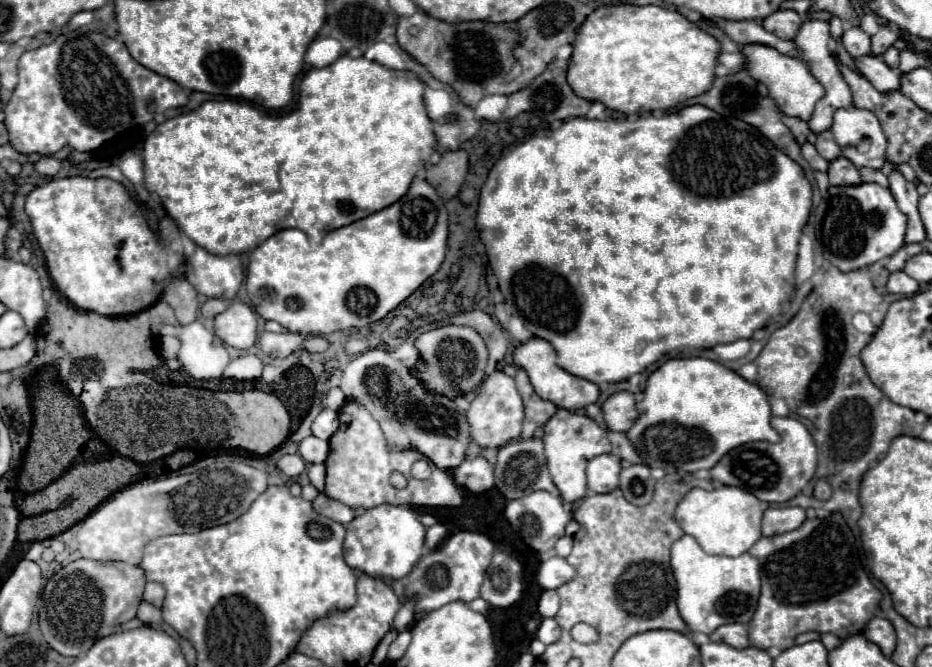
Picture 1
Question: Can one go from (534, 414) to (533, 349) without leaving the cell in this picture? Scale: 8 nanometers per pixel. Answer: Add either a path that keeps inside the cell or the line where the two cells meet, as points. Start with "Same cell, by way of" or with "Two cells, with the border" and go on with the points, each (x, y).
Two cells, with the border (518, 368), (523, 368), (527, 372), (535, 393), (546, 402), (554, 403), (558, 408)

